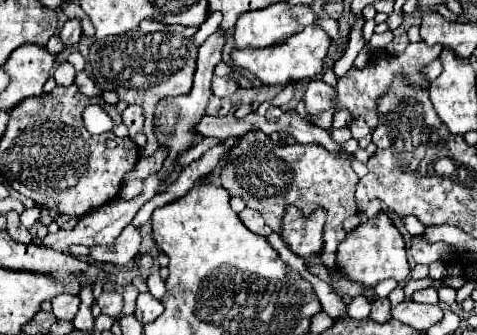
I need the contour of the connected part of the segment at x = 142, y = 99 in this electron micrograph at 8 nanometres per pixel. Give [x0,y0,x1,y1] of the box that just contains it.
[89,21,197,157]

